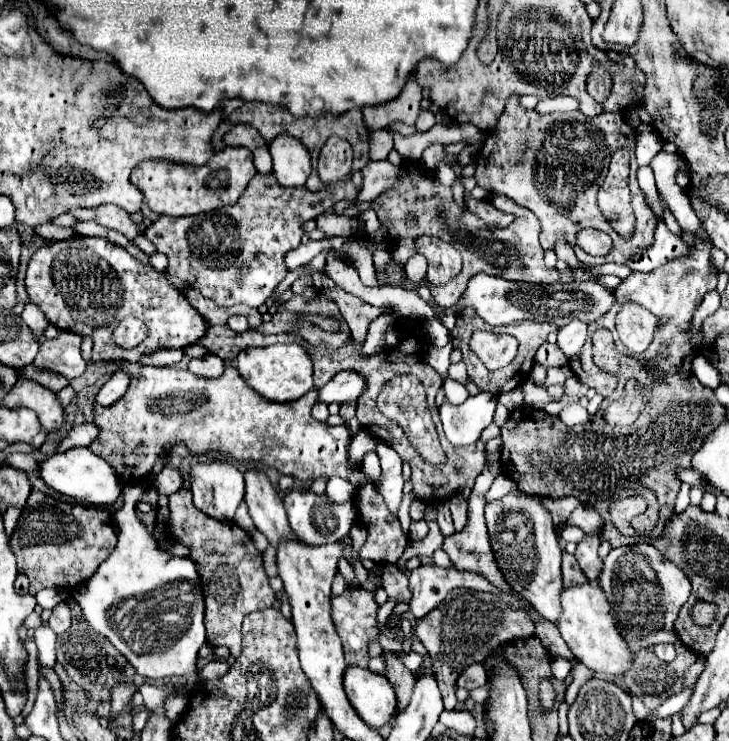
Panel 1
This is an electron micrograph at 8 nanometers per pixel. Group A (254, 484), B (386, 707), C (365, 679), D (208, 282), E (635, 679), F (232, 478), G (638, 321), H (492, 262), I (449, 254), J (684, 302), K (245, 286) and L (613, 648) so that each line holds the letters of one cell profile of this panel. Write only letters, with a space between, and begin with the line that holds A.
A
B C
D K
E
F
G
H
I
J
L

